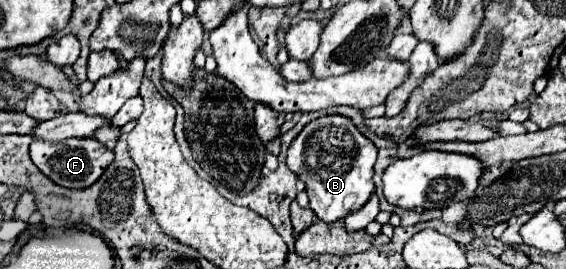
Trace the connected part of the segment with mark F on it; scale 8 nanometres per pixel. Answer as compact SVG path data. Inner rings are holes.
M76 137L66 139L64 143L46 143L42 139L34 139L34 143L30 145L30 157L34 165L46 177L50 177L50 181L68 189L84 189L94 185L98 177L102 177L102 173L114 161L114 153L106 149L102 143L94 139L76 139Z

